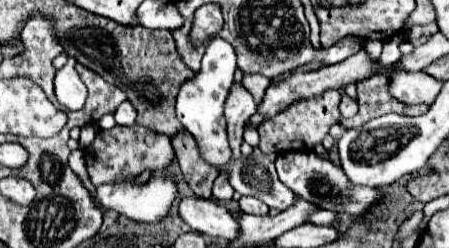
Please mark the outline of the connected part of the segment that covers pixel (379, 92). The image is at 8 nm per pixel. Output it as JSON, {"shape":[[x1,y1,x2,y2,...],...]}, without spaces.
{"shape":[[392,74,376,75,376,78,368,78,362,80,358,84,358,114,352,118,342,118,338,120,338,124,342,124,344,128,360,128,364,126,368,120,388,114,388,112,396,112,396,114,424,114,428,110,428,106,408,106,400,100,396,100,394,96,390,96,388,91,388,82]]}

